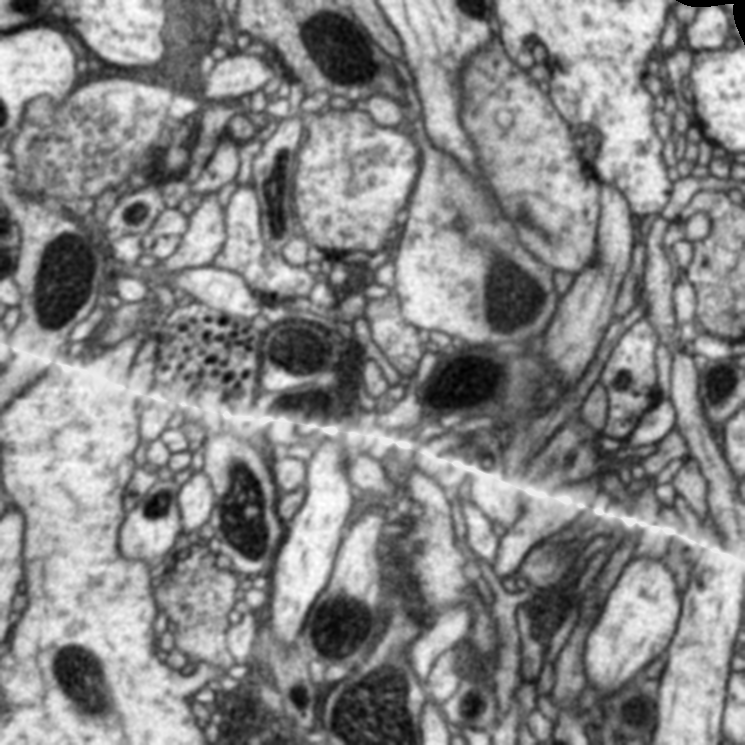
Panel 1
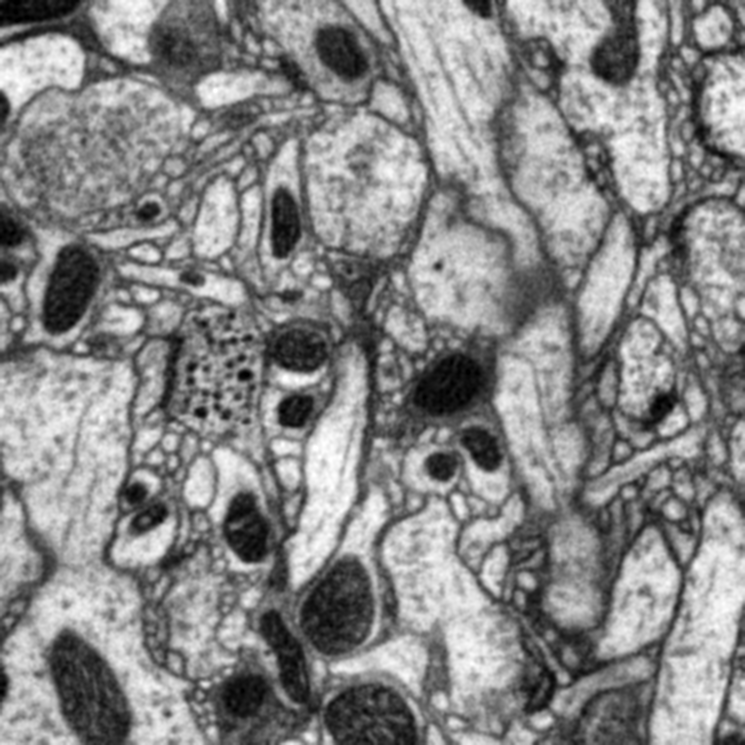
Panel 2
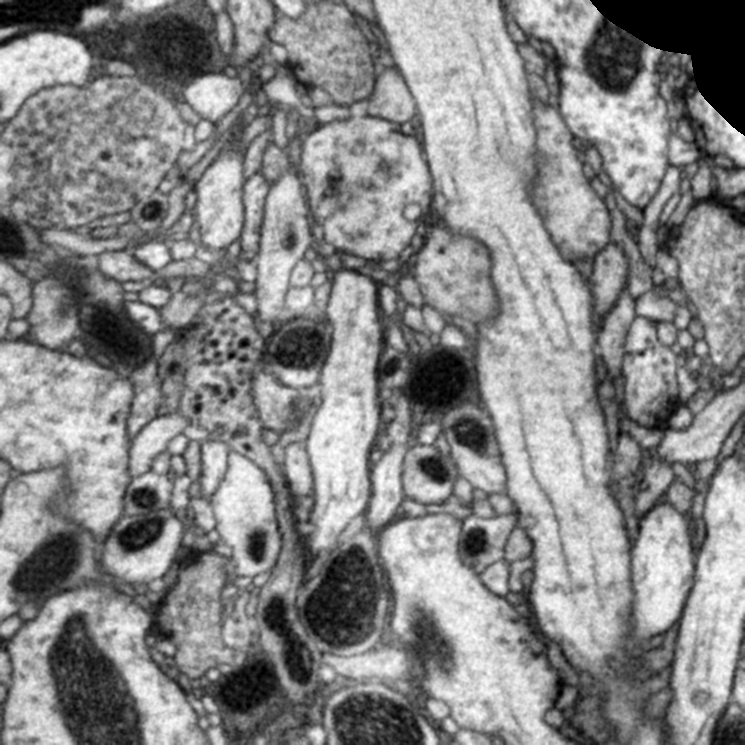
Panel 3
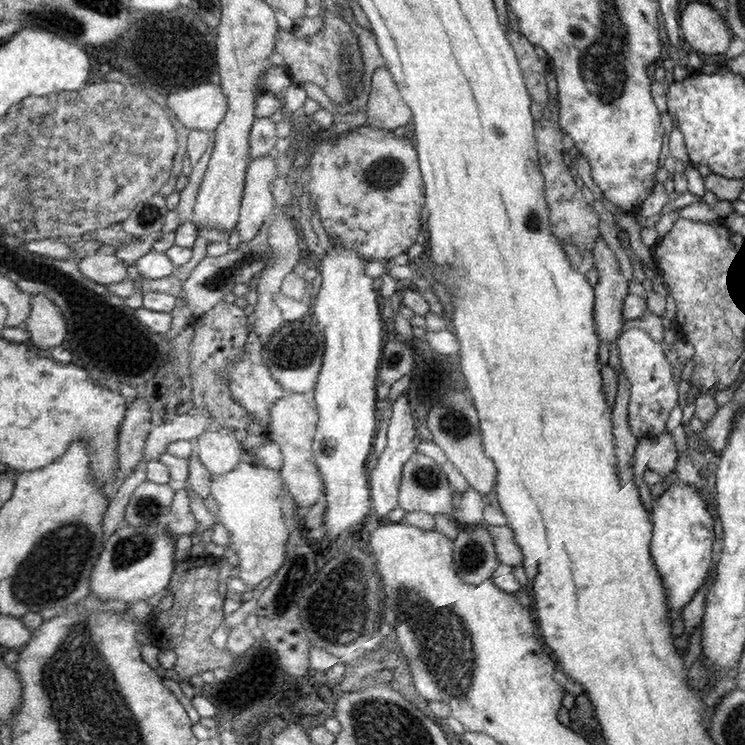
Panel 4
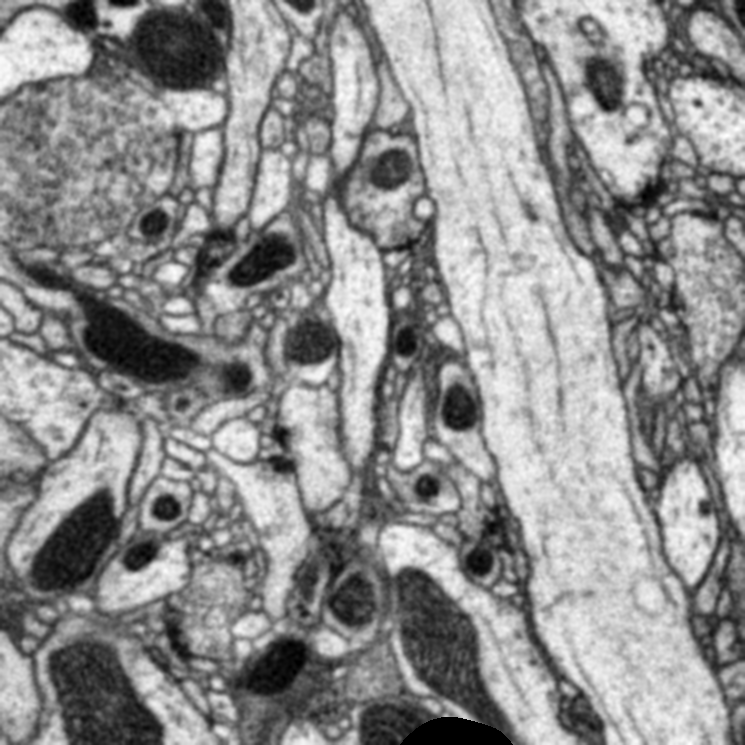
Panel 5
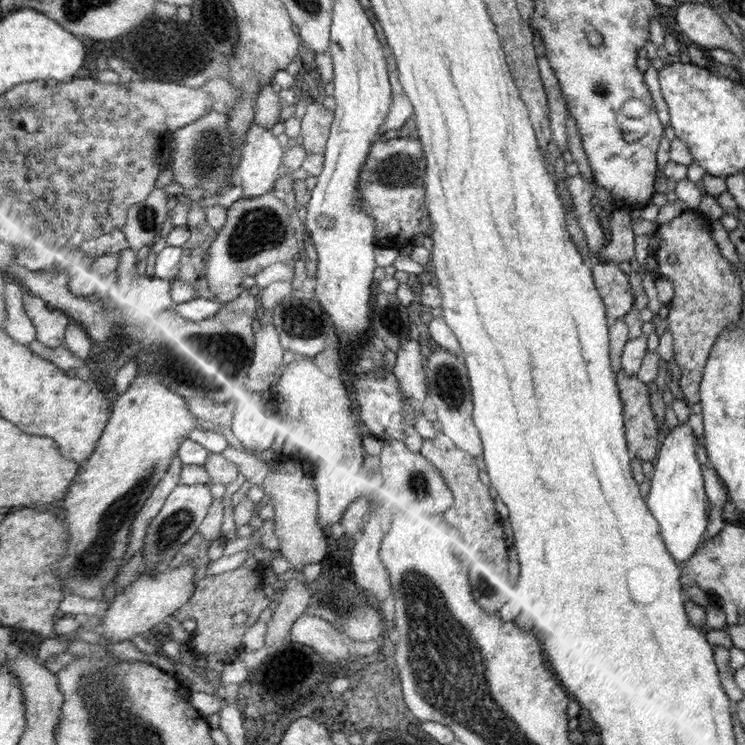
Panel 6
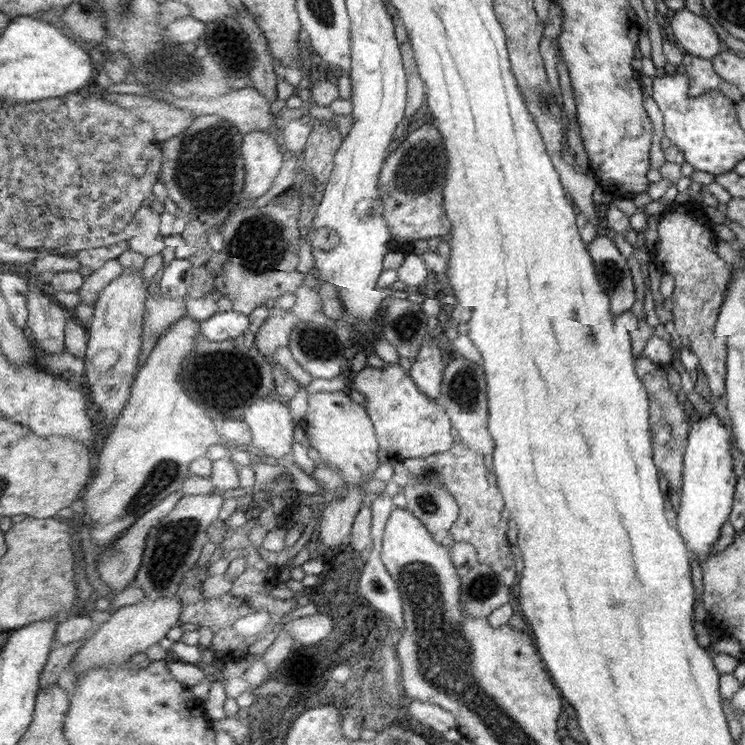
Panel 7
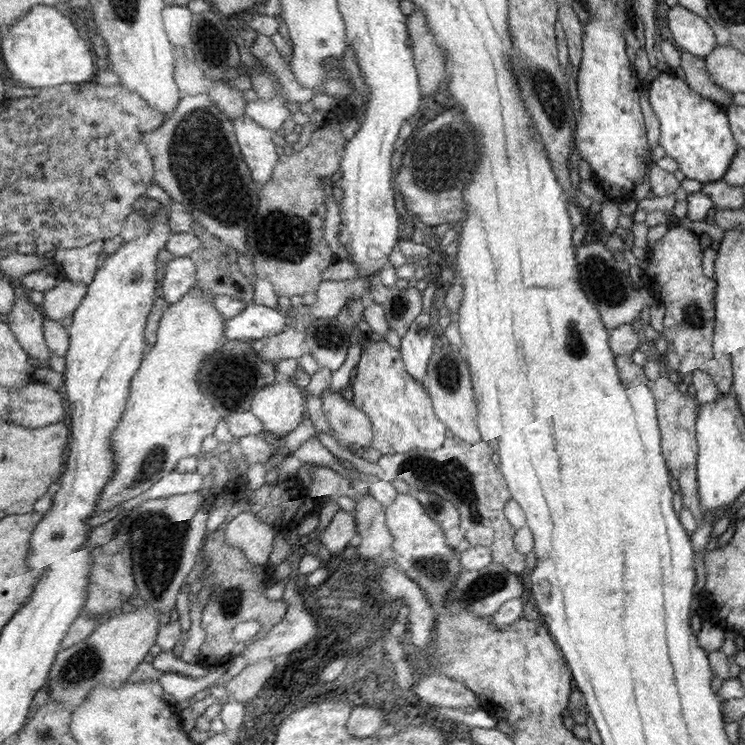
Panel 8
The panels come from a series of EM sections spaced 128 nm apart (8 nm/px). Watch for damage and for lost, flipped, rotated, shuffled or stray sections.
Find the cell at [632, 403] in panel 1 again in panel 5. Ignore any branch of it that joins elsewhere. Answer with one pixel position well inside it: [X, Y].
[660, 379]

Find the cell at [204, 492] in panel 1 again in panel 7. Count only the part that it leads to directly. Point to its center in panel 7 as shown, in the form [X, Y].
[272, 423]

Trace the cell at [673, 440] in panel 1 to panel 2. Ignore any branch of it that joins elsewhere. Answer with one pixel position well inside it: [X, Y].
[660, 478]

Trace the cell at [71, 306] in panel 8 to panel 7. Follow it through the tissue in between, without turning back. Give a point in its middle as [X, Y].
[89, 293]

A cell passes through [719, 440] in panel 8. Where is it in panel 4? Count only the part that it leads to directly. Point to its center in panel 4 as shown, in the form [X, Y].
[681, 547]

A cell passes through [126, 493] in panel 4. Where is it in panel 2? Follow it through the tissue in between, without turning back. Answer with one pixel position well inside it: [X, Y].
[149, 437]

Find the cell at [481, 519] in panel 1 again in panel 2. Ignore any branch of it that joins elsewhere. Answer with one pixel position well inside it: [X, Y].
[493, 574]

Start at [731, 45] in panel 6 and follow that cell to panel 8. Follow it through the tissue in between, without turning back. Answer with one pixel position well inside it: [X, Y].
[692, 35]

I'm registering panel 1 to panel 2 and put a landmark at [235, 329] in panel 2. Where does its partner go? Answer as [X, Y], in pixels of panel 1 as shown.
[228, 327]

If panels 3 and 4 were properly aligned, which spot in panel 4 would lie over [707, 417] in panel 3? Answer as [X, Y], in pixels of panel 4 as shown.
[713, 412]

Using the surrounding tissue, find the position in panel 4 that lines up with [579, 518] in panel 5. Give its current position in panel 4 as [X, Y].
[572, 524]

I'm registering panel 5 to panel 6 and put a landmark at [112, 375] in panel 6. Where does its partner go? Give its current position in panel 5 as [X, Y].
[97, 369]

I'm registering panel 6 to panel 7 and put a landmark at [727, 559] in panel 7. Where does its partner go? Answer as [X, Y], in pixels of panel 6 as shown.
[712, 540]

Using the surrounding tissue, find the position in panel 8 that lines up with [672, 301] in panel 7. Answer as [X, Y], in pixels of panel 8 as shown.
[669, 317]

